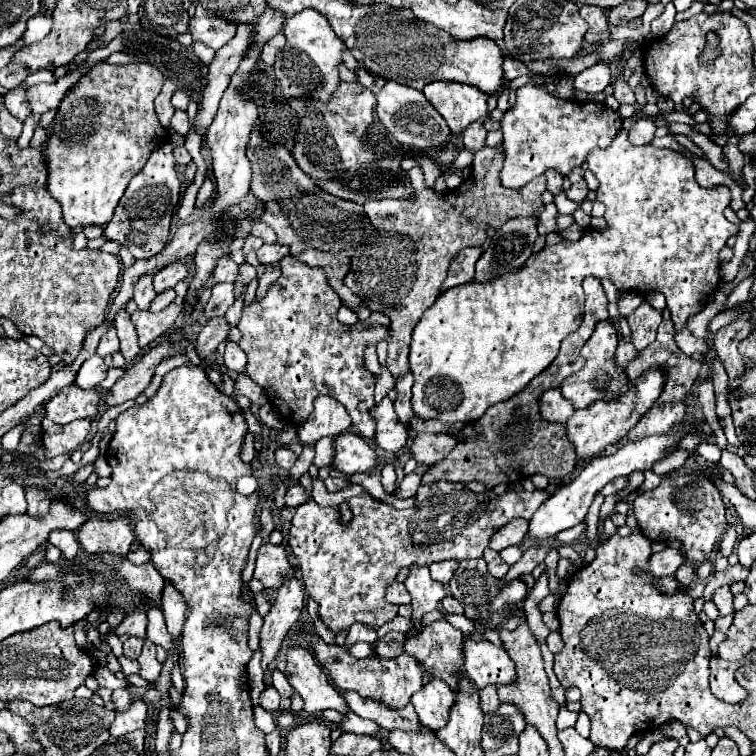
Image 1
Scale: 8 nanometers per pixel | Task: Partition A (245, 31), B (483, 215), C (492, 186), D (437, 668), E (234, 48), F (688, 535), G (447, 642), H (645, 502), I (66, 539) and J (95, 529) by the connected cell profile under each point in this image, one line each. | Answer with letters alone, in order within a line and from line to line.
A E
B C
D G
F H
I
J

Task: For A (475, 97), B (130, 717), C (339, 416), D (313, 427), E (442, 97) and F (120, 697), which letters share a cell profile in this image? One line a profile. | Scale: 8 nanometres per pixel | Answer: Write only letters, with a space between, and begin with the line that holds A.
A E
B
C D
F

